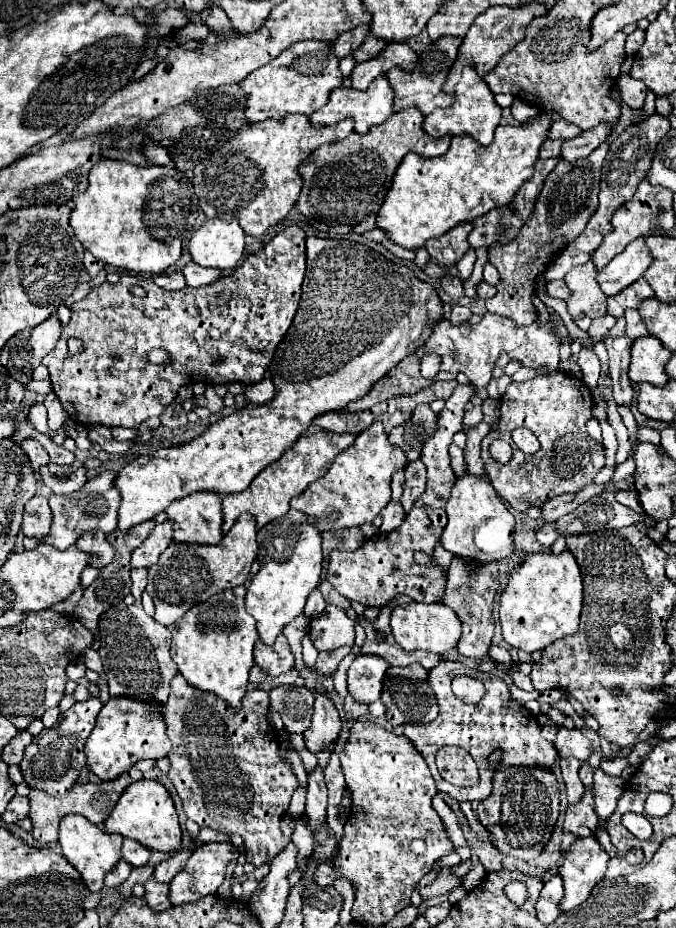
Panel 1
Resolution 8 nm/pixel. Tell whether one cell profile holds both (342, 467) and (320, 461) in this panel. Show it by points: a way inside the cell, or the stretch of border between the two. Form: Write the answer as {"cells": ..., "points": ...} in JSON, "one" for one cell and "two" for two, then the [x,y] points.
{"cells":"two","points":[[299,495],[308,485],[318,481],[318,479],[321,479],[328,473],[336,457],[350,447],[350,445],[354,444],[356,436]]}

